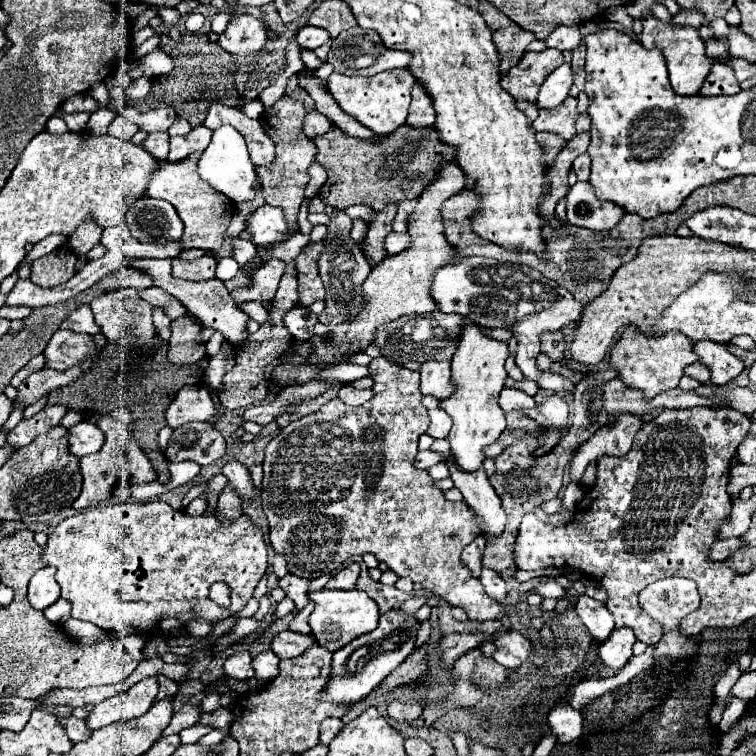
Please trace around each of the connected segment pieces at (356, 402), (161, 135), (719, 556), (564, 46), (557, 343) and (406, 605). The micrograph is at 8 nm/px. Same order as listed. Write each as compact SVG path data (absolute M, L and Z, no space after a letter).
M342 386L338 390L338 398L348 406L360 406L360 404L368 402L370 398L374 398L374 392L372 390L358 390L352 386Z
M154 132L154 134L148 134L142 148L146 152L150 152L158 160L166 160L166 156L168 156L168 140L170 140L168 132Z
M740 538L716 540L710 548L710 560L726 560L734 550L740 548Z
M560 26L560 28L554 28L554 32L544 42L546 42L546 46L564 52L564 50L574 50L578 46L580 38L582 36L580 36L578 26Z
M544 332L540 336L540 344L542 344L542 354L546 354L552 362L566 362L564 356L564 348L566 348L566 338L562 332Z
M422 595L409 599L400 605L399 610L404 612L404 614L414 614L421 606L425 604L426 598L426 595Z

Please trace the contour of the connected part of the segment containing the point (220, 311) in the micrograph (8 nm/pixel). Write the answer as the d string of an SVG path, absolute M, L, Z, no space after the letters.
M164 258L164 260L132 260L126 266L136 268L140 272L144 272L146 276L150 276L154 280L154 286L158 286L158 288L166 290L168 294L172 294L176 300L180 300L184 304L184 308L190 314L194 314L196 318L200 318L208 328L214 328L214 330L222 332L224 338L228 338L236 348L240 348L244 344L244 338L248 336L248 332L246 332L248 316L234 304L234 300L228 294L224 282L218 280L218 278L212 278L212 280L206 280L206 282L190 282L190 280L174 278L170 274L168 262L170 262L168 258Z

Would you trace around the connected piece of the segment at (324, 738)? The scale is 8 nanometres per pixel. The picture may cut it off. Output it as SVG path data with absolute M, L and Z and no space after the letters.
M326 718L322 724L320 724L320 744L328 746L330 740L338 734L338 730L344 726L344 722L340 718Z

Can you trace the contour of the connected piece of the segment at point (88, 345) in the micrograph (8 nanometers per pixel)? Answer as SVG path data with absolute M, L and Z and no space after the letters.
M58 330L44 350L46 368L54 368L58 372L64 372L64 370L84 362L94 352L96 352L96 344L90 334L76 334L70 330Z

